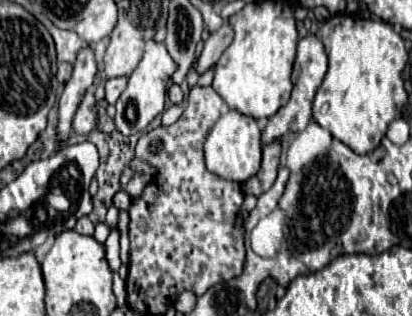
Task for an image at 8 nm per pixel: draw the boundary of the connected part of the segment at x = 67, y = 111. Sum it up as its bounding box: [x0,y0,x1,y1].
[58,45,96,139]

